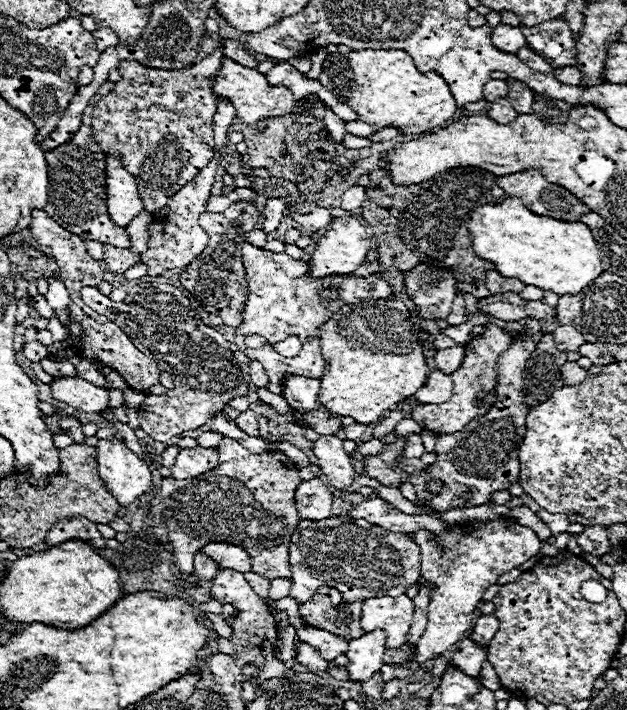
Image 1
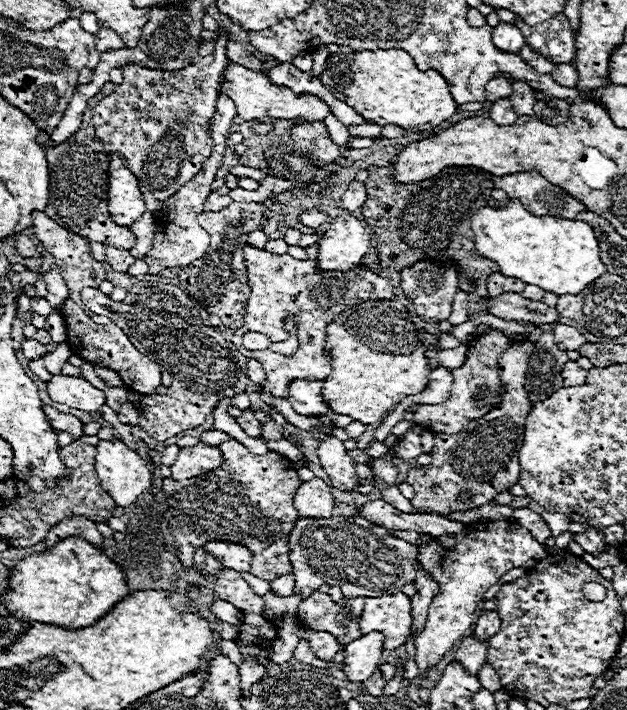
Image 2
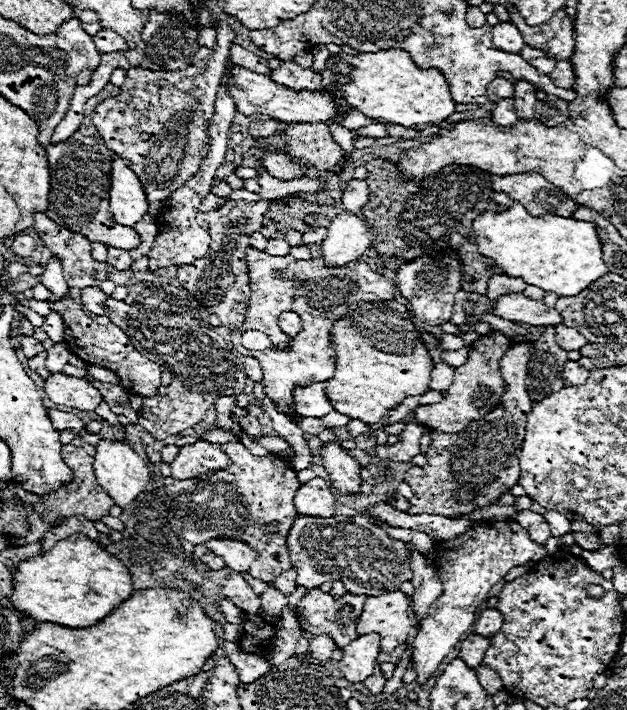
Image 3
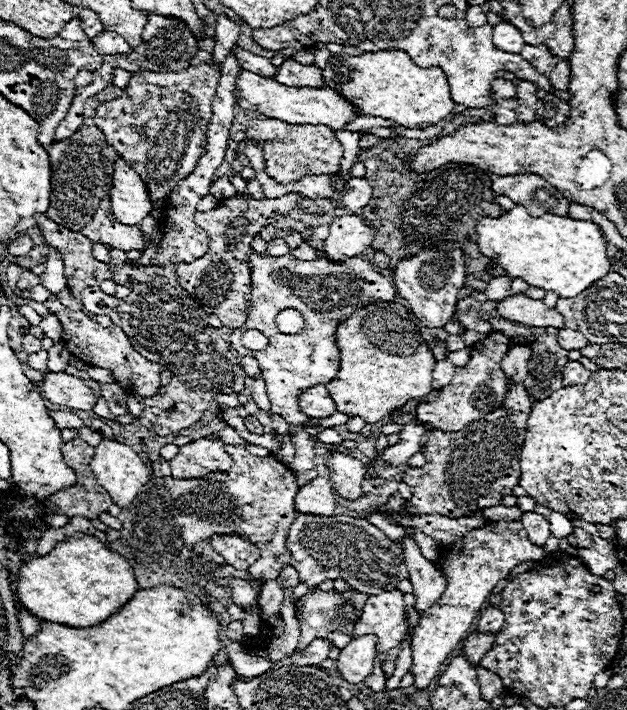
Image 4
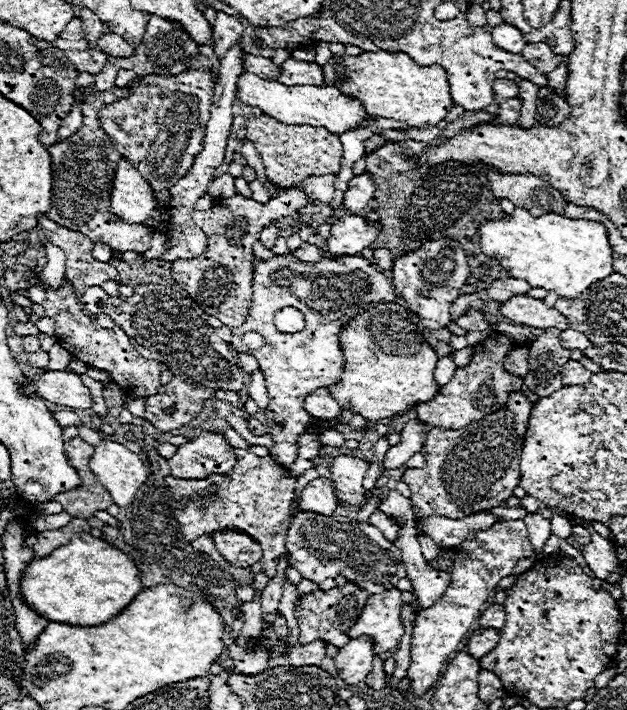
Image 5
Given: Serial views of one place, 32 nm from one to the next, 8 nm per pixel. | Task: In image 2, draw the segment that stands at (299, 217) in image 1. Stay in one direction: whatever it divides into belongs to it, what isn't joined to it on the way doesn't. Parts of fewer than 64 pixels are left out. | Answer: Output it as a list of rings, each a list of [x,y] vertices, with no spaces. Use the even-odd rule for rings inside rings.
[[[312,210],[312,212],[304,212],[304,214],[300,214],[298,220],[300,220],[304,226],[312,228],[312,230],[320,230],[330,218],[328,218],[328,214],[322,212],[322,210]]]

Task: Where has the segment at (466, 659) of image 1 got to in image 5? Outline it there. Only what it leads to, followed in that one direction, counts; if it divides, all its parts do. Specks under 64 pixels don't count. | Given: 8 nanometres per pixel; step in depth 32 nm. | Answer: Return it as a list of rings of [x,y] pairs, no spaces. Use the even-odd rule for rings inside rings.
[[[476,630],[466,642],[468,654],[480,660],[484,654],[492,650],[492,646],[496,646],[496,640],[498,640],[498,630]]]

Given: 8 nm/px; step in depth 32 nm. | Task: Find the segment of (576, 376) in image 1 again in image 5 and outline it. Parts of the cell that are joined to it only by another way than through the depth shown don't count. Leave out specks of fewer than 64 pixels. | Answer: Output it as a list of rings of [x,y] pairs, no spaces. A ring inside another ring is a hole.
[[[570,360],[566,366],[562,366],[562,384],[564,386],[574,386],[574,384],[586,384],[590,380],[592,372],[586,370],[580,362]]]

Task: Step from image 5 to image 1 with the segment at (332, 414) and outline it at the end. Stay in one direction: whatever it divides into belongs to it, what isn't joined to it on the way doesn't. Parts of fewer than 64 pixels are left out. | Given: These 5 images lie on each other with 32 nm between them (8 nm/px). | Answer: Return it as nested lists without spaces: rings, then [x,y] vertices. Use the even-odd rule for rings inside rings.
[[[288,374],[284,378],[284,388],[282,388],[282,398],[296,410],[312,410],[320,408],[316,396],[318,396],[320,382],[314,378],[306,376],[296,376]]]

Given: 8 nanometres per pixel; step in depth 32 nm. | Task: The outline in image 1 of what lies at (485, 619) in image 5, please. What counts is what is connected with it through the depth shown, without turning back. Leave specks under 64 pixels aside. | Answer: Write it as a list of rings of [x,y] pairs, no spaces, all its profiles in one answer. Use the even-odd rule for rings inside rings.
[[[494,614],[490,616],[480,616],[474,624],[474,630],[470,634],[470,640],[476,642],[478,646],[488,646],[490,640],[494,638],[494,634],[498,632],[498,618]]]

